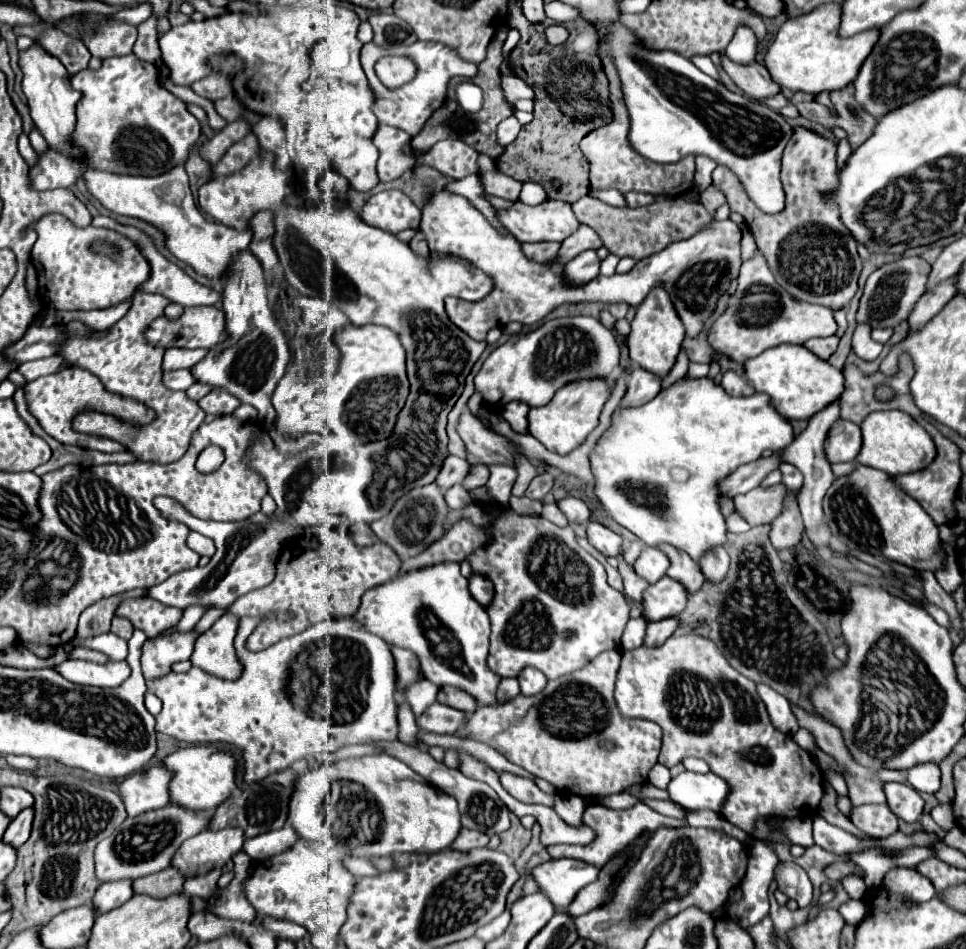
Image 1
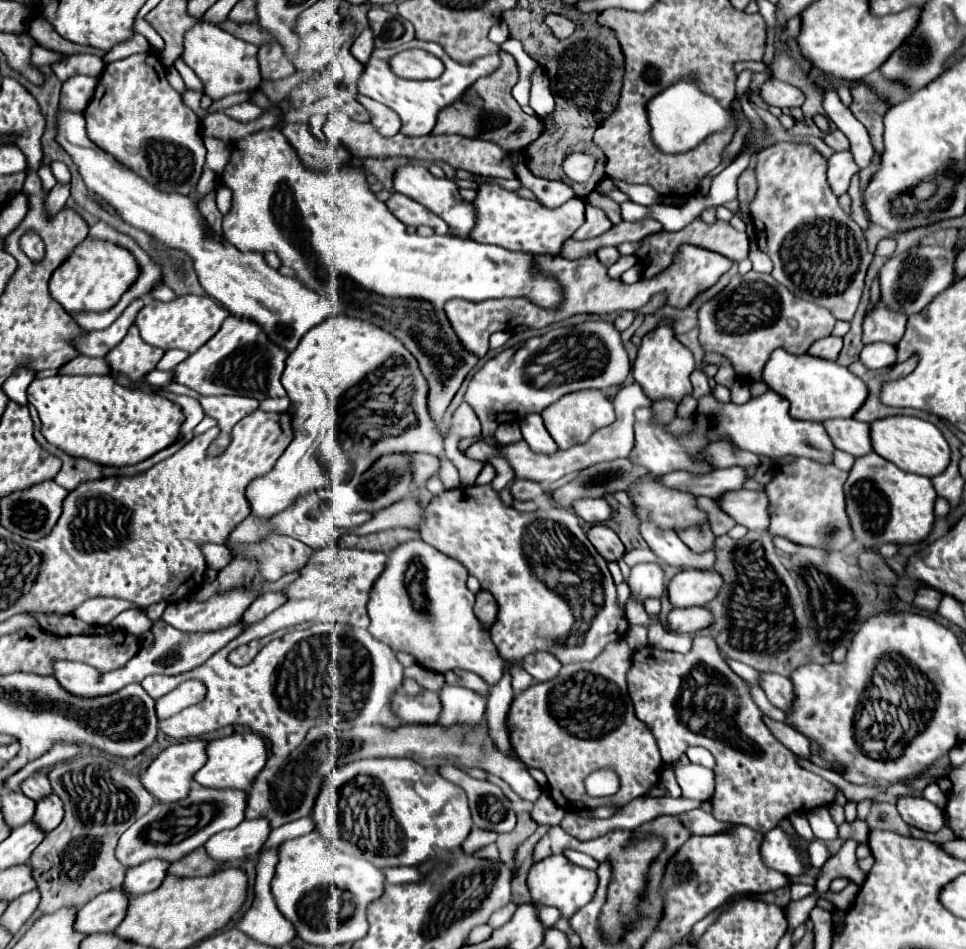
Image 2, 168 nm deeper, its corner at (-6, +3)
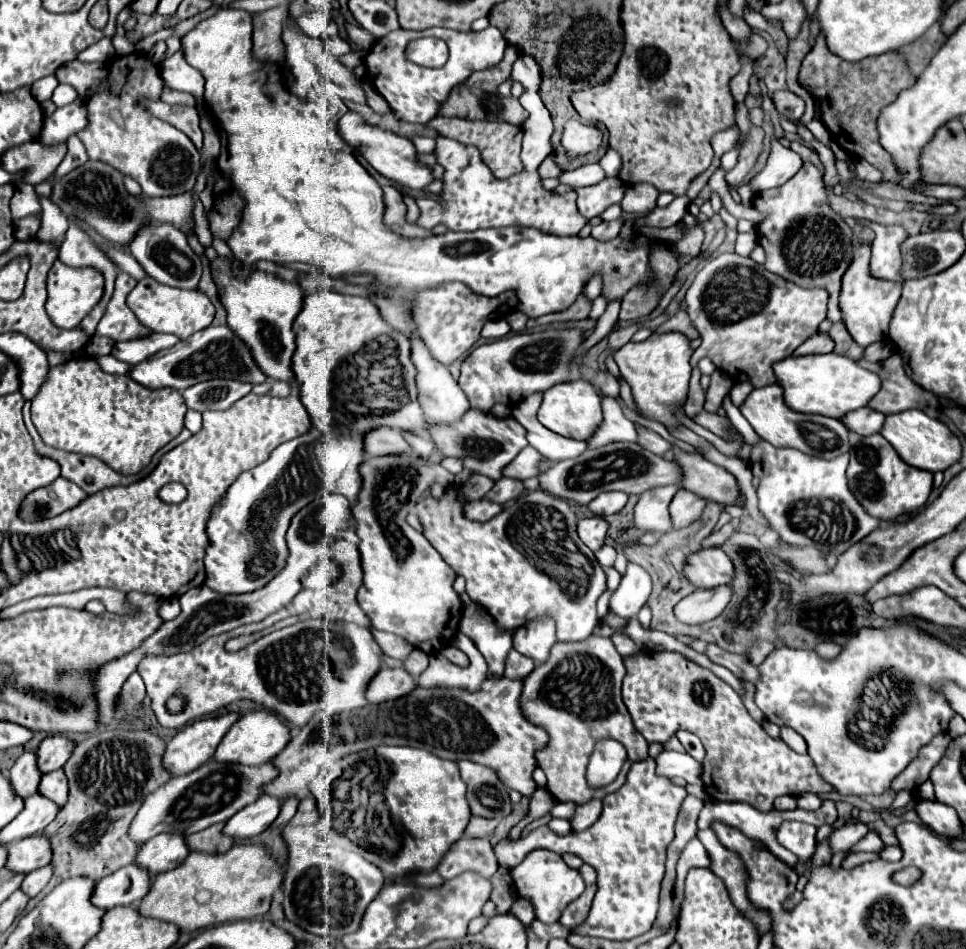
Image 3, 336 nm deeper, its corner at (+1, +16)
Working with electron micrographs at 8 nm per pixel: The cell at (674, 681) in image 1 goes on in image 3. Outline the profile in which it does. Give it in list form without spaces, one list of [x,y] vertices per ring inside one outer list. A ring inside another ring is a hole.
[[[641,650],[639,654],[625,658],[625,668],[627,674],[623,680],[623,702],[633,718],[635,728],[639,728],[641,736],[647,742],[665,744],[679,730],[689,730],[701,738],[707,750],[707,756],[703,760],[703,784],[711,798],[719,802],[745,802],[759,812],[771,812],[777,796],[799,796],[803,792],[827,794],[833,790],[829,782],[821,780],[821,774],[817,772],[813,760],[807,754],[801,756],[793,752],[783,740],[773,740],[763,730],[763,726],[749,716],[737,692],[721,678],[717,678],[711,670],[699,666],[697,662],[685,658],[679,652],[669,650]]]

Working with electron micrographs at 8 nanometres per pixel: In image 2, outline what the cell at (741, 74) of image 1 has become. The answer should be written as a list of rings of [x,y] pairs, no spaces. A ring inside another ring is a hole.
[[[778,79],[774,81],[766,81],[760,89],[762,99],[768,105],[780,107],[780,109],[792,109],[792,107],[802,107],[804,103],[804,93],[788,83],[782,83]]]

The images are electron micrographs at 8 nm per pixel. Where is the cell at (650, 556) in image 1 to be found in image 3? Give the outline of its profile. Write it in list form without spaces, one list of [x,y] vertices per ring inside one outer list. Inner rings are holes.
[[[629,562],[627,570],[619,582],[619,588],[611,596],[609,610],[619,616],[625,616],[625,618],[635,618],[639,614],[641,606],[647,602],[649,594],[651,594],[649,572],[643,566]]]

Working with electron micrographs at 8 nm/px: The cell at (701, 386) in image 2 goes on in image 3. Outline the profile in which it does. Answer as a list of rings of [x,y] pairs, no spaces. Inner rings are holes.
[[[755,232],[739,234],[737,246],[735,246],[735,252],[739,256],[737,254],[719,254],[701,272],[697,272],[691,288],[687,290],[685,302],[687,302],[687,314],[701,336],[701,346],[693,352],[691,366],[695,368],[701,358],[709,358],[729,378],[733,378],[733,380],[749,378],[755,388],[761,388],[761,386],[769,386],[769,384],[777,382],[771,364],[793,354],[793,350],[799,344],[803,344],[809,336],[813,336],[819,330],[819,324],[827,316],[827,292],[821,288],[813,288],[813,290],[801,288],[777,274],[765,272],[751,258],[741,258],[741,256],[749,256],[751,250],[757,246],[755,236],[757,236]]]

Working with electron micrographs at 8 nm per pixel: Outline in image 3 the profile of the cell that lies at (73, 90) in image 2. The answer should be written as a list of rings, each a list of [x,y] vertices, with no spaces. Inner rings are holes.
[[[59,84],[59,86],[55,88],[51,100],[55,102],[57,108],[61,108],[61,106],[67,106],[67,104],[79,100],[79,92],[75,92],[75,88],[71,88],[71,86],[67,86],[67,84]]]

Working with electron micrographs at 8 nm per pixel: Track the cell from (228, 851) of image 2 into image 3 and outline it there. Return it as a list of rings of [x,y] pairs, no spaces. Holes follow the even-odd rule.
[[[259,796],[253,804],[245,806],[241,812],[237,812],[233,818],[227,820],[223,834],[235,840],[259,836],[271,826],[279,810],[281,810],[281,800],[273,800],[271,796]]]

